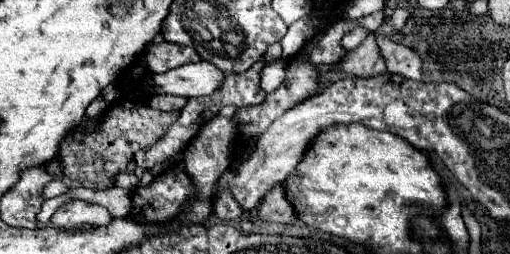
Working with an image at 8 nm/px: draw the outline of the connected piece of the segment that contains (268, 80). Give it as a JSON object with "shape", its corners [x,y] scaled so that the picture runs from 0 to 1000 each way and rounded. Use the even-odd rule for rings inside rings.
{"shape":[[[541,240],[541,248],[529,248],[514,272],[510,287],[510,343],[522,358],[522,366],[533,366],[553,319],[557,319],[557,272],[561,248],[553,240]]]}

